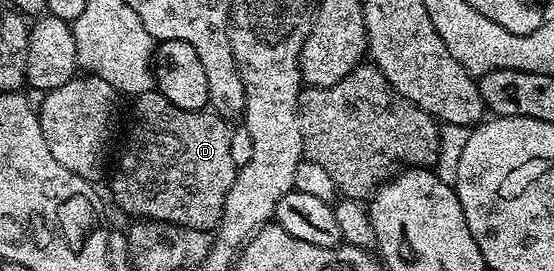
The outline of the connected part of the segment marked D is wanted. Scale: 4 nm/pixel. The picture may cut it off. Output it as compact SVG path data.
M156 90L145 92L142 96L136 97L132 101L133 104L133 125L129 128L129 141L125 144L125 149L121 152L121 157L117 160L117 169L113 172L113 200L126 212L130 218L140 218L142 220L163 220L167 223L178 224L181 227L202 228L206 230L216 229L221 222L223 214L223 202L226 200L227 194L230 192L231 186L234 184L234 178L237 176L237 168L231 157L230 134L232 127L230 123L210 109L201 109L199 111L179 110L179 106L175 106L171 102L167 102L167 98L163 98L163 94Z

